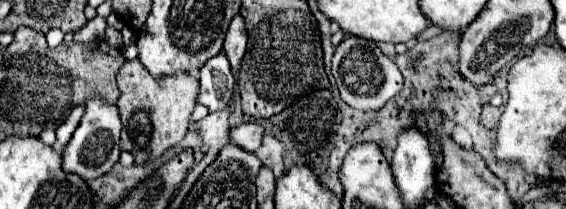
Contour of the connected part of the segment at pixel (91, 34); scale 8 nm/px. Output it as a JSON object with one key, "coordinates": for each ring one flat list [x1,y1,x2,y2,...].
{"coordinates":[[95,17,91,21,87,21,87,25,75,33,73,41,77,43,91,43,91,41,101,41,105,35,105,19,103,17]]}

